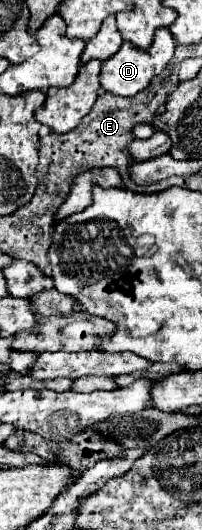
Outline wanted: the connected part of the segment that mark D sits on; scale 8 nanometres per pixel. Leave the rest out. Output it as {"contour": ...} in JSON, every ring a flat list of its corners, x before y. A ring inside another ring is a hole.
{"contour":[[160,28,154,34,154,42,148,50,138,50,132,42,124,42,122,48,112,58,102,62,102,70,100,70,102,88,106,92,118,94,118,96,128,96,128,98,136,96,140,90,144,90,150,84,150,80,154,76,158,76,166,68,166,64,174,56,174,48,176,48,176,42,174,42,172,32,168,28]]}

